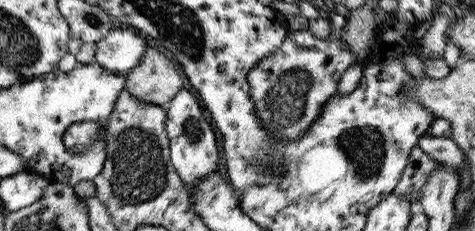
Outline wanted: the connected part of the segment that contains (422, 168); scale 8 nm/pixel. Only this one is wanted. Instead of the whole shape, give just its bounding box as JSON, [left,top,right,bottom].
[393,146,441,202]

